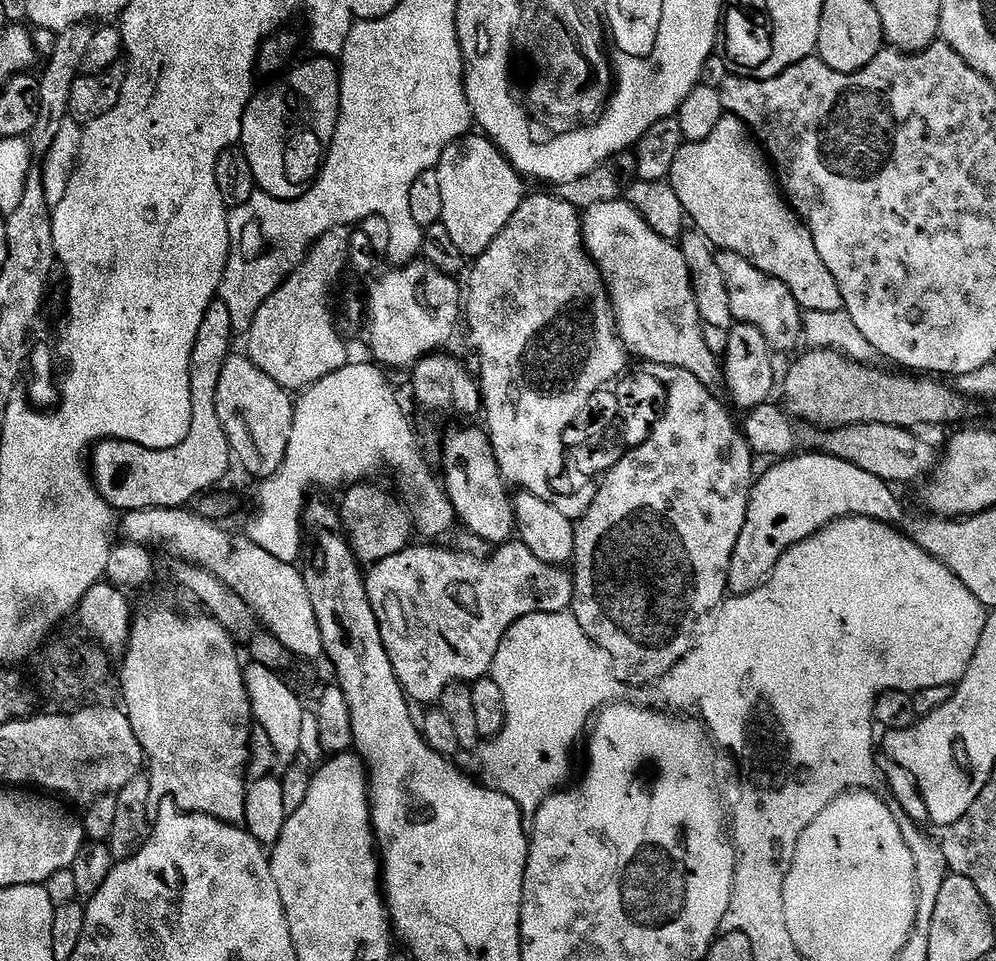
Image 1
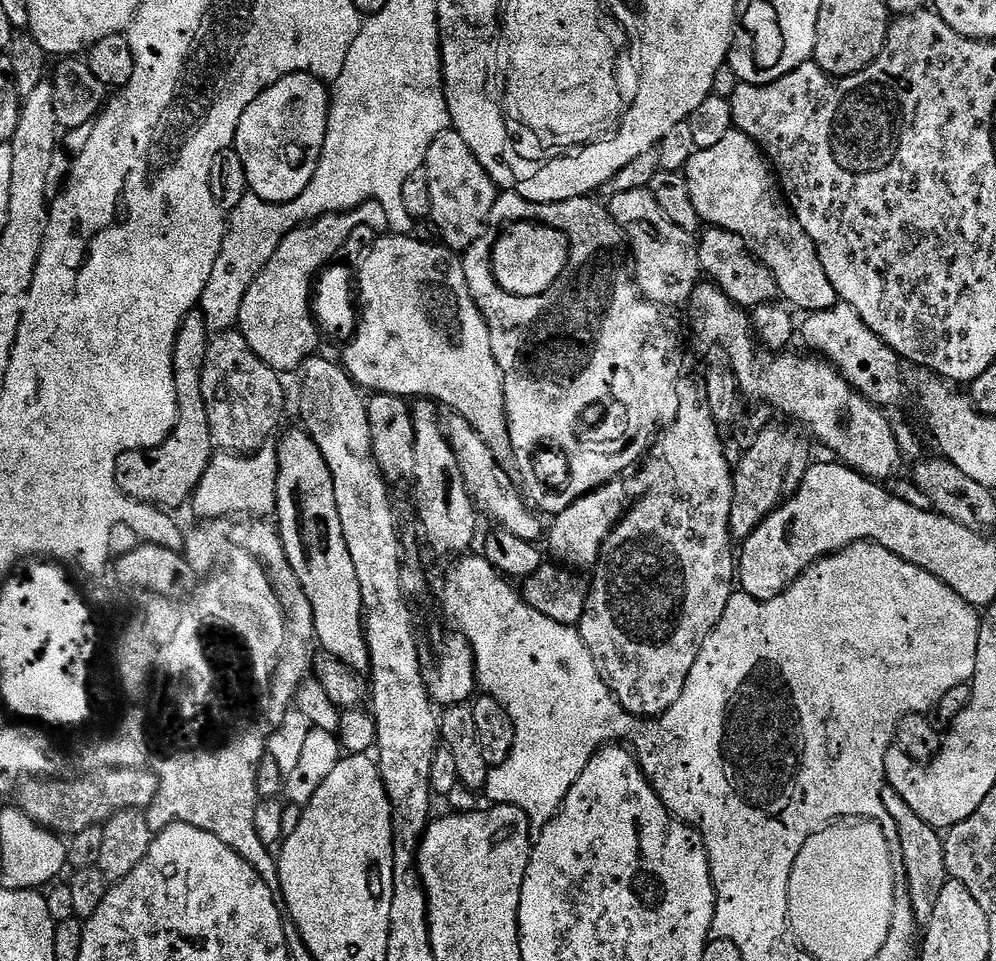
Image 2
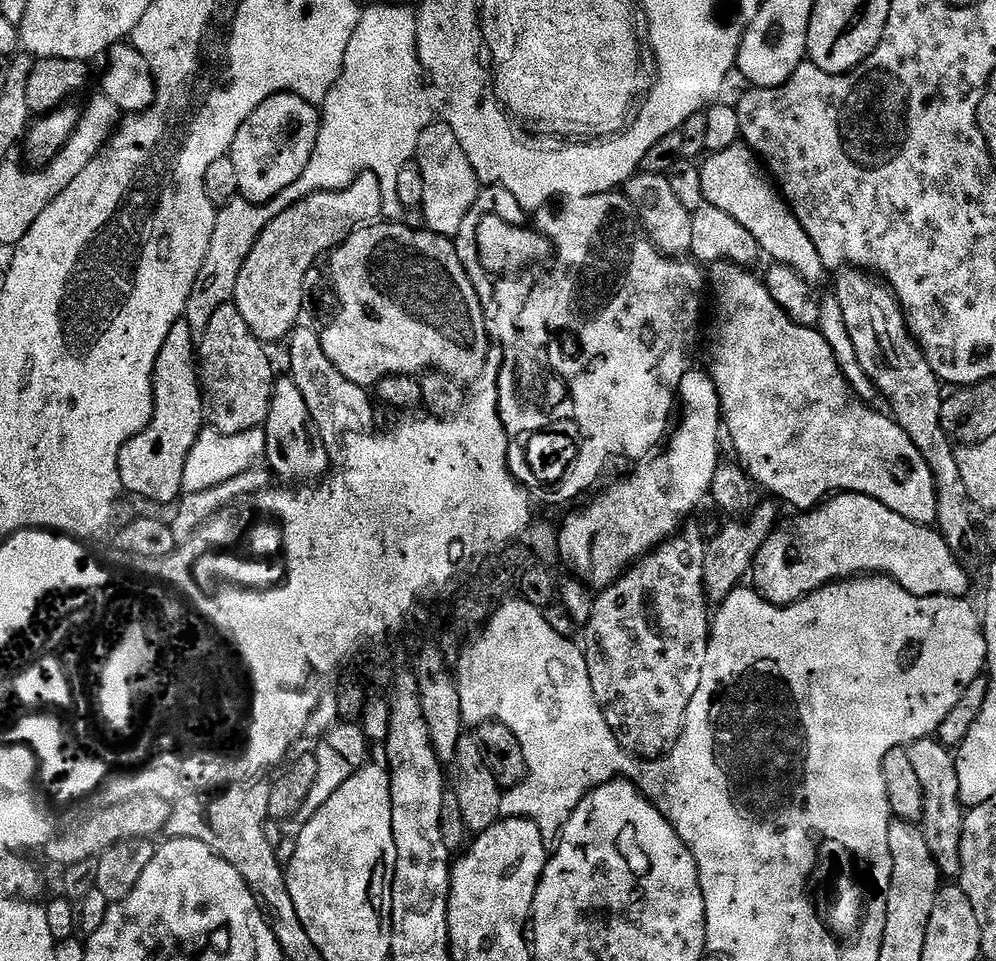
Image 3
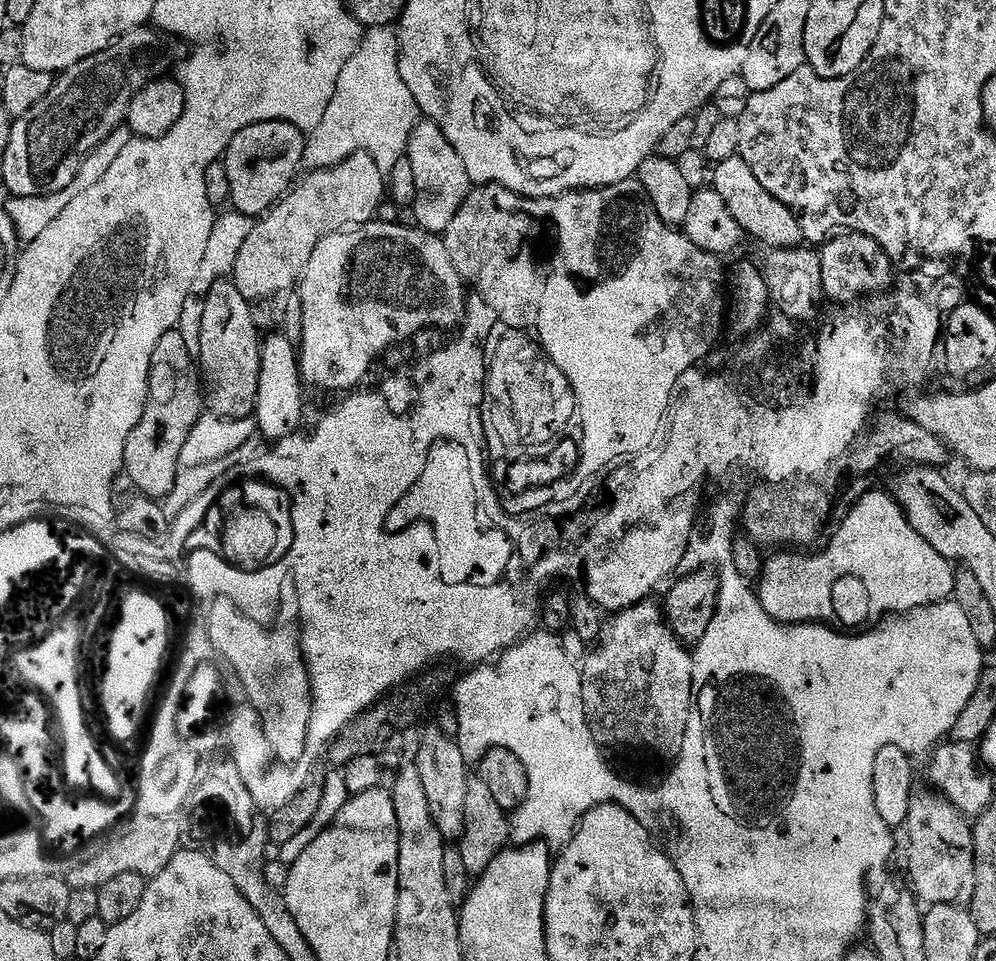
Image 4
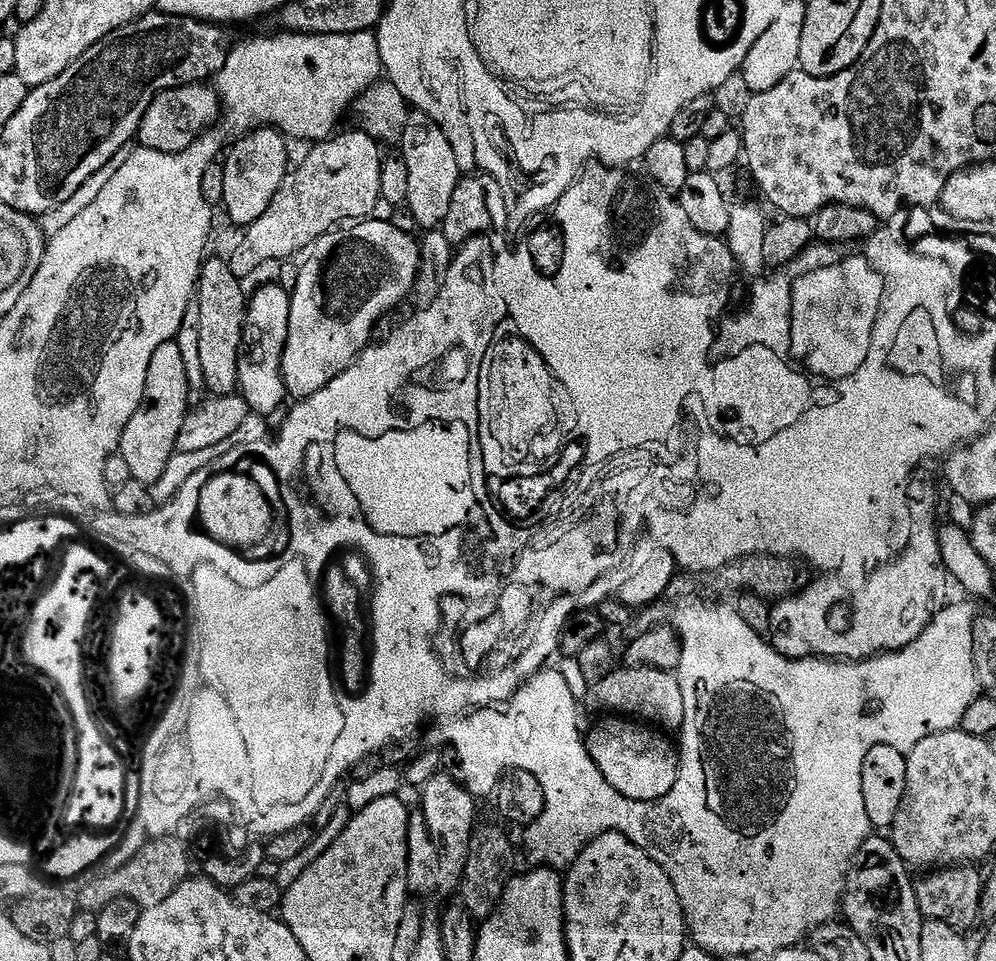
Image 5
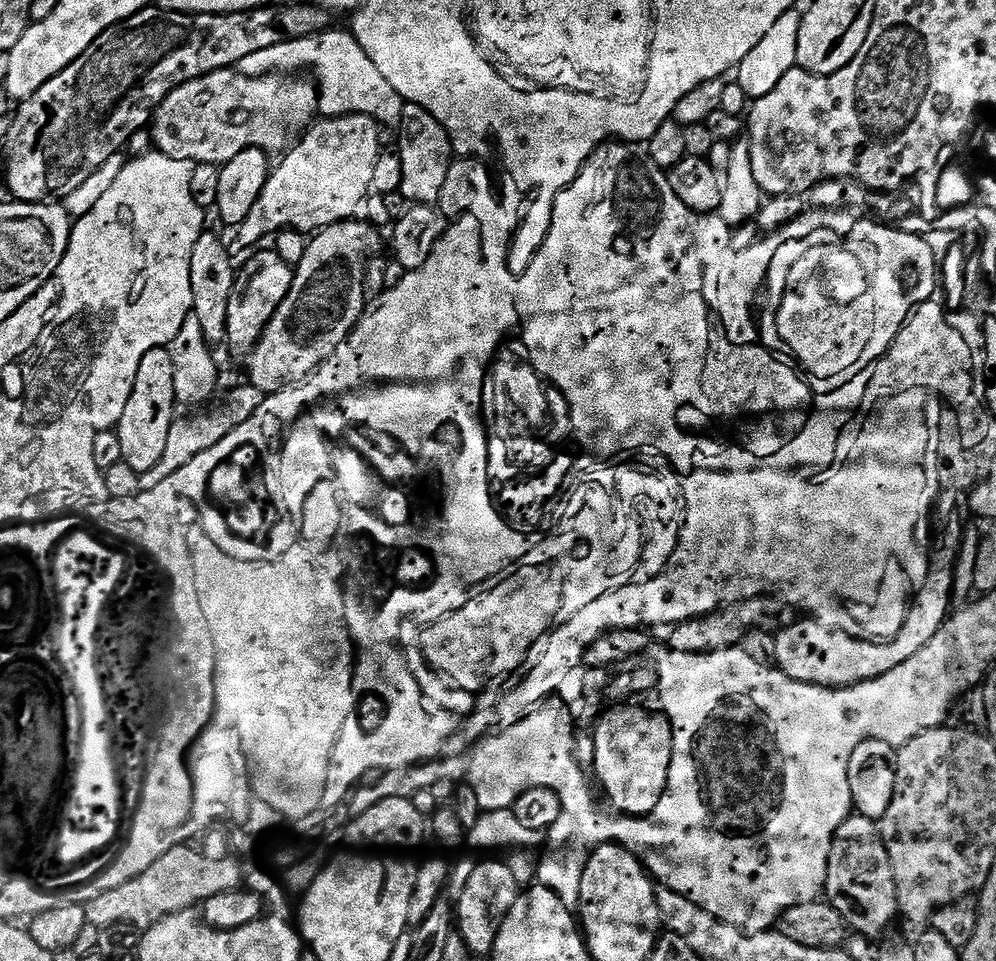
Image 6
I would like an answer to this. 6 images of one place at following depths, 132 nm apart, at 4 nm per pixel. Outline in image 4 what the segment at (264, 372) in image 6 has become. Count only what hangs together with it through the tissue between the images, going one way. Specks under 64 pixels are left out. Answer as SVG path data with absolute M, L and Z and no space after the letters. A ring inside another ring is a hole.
M398 222L392 224L362 224L353 227L351 230L341 230L330 233L318 246L314 246L314 254L310 254L310 262L304 268L304 274L298 284L298 295L302 302L302 334L298 343L298 355L300 358L300 378L309 389L325 388L328 392L347 393L355 389L356 384L372 368L372 363L383 354L387 348L424 332L427 328L453 328L459 329L466 319L464 311L468 308L468 296L464 293L465 277L454 266L452 253L448 251L443 239L437 233L426 232L423 228L407 228Z

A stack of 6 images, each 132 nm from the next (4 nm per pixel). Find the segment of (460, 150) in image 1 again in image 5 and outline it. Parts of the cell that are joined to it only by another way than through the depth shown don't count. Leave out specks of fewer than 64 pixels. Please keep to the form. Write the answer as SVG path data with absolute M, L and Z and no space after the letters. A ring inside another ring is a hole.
M413 111L406 122L406 130L398 142L398 148L401 148L399 151L406 162L406 171L410 173L410 190L406 205L408 211L414 214L421 229L439 229L446 214L450 214L454 190L462 179L458 158L454 158L454 146L450 146L446 134L442 134L442 126L438 126L434 118L424 112Z

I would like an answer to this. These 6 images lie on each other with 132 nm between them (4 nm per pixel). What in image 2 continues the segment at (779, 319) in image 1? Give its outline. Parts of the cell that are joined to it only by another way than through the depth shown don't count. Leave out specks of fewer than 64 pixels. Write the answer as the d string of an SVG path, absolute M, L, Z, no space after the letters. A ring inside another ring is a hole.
M705 227L698 236L698 258L701 273L741 308L751 310L777 299L778 285L774 274L759 258L753 256L738 234L730 234L730 230L721 228Z

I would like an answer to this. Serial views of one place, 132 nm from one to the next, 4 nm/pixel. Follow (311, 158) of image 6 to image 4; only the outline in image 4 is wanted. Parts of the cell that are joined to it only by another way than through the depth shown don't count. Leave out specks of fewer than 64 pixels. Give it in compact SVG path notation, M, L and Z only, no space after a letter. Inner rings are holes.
M365 152L354 154L333 168L317 168L307 175L304 181L301 179L253 223L250 238L246 238L246 242L242 242L242 250L238 250L238 262L231 279L249 302L276 298L287 293L303 277L304 268L310 262L310 254L314 254L314 246L318 246L322 238L349 226L373 223L377 219L376 211L379 210L380 203L386 200L386 174L378 170L378 162L374 162L374 158Z

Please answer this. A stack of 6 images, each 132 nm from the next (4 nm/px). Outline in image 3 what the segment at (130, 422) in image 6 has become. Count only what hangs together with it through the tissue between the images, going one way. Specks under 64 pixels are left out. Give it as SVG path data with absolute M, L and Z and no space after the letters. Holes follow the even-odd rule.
M183 318L170 326L170 334L166 334L166 342L162 342L156 370L152 375L152 396L156 400L152 420L137 436L130 438L120 451L120 486L133 497L141 496L156 504L172 506L184 492L182 470L186 468L186 458L206 427L204 398L200 394L198 341L188 321Z

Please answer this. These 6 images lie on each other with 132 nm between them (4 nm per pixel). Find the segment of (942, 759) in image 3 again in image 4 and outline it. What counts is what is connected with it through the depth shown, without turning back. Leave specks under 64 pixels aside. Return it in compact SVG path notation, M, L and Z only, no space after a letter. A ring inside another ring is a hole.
M935 791L913 795L908 806L908 878L911 891L921 905L971 905L976 885L976 851L973 825L952 801Z

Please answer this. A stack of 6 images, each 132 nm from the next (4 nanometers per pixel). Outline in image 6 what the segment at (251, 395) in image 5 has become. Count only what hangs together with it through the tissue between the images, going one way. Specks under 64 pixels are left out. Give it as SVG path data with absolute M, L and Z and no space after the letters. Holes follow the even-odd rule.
M256 250L252 256L241 267L236 274L234 290L230 294L230 310L228 311L228 321L226 322L226 348L229 348L236 356L247 358L256 349L256 344L262 338L266 326L286 298L290 294L294 268L288 265L279 257L274 250L260 252Z

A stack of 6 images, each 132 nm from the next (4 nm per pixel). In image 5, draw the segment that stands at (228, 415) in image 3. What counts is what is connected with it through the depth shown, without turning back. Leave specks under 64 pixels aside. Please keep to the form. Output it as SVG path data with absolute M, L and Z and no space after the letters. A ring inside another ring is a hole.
M205 259L200 265L200 283L198 285L198 303L200 305L200 325L198 326L198 351L202 354L202 374L204 388L214 396L231 396L238 388L238 366L244 347L244 319L248 309L248 296L240 285L241 277L234 274L227 259Z

